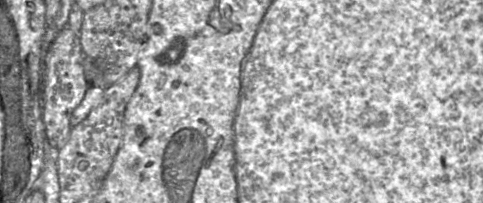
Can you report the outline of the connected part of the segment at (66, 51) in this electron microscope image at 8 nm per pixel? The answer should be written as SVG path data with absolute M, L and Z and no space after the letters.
M65 26L58 31L43 58L42 119L49 145L60 150L67 143L74 109L80 104L89 86L83 69L84 54L80 34Z

